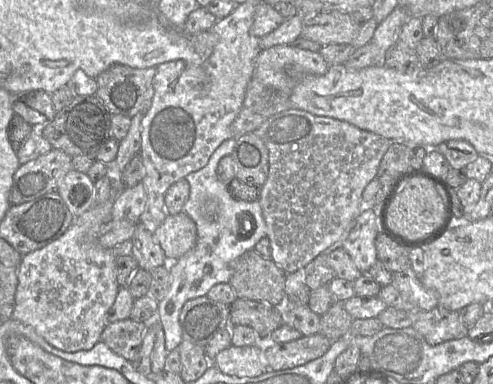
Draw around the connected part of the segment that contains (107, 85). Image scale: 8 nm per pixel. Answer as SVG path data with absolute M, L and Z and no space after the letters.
M116 64L96 77L96 97L111 114L132 118L146 114L154 96L156 67L132 68Z

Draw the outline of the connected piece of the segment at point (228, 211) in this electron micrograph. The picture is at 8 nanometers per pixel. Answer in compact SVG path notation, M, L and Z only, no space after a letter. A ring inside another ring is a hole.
M236 139L223 141L212 153L206 166L188 174L190 193L183 206L185 212L197 227L197 245L180 258L169 261L170 285L164 298L159 302L155 321L161 324L168 352L177 349L183 341L179 316L183 305L190 299L206 296L211 287L218 283L228 283L233 274L230 263L245 252L254 250L255 245L267 235L267 226L259 201L246 202L235 200L227 185L217 177L217 165L221 158L231 155ZM251 216L253 229L246 224L245 218ZM248 231L251 231L248 234Z

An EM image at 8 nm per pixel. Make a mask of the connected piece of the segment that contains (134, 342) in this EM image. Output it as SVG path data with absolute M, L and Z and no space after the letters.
M131 318L112 322L105 326L100 341L117 355L135 362L148 325L149 323L136 322Z

